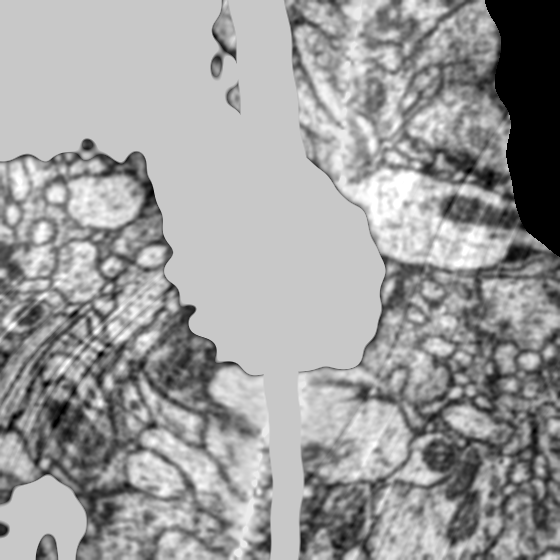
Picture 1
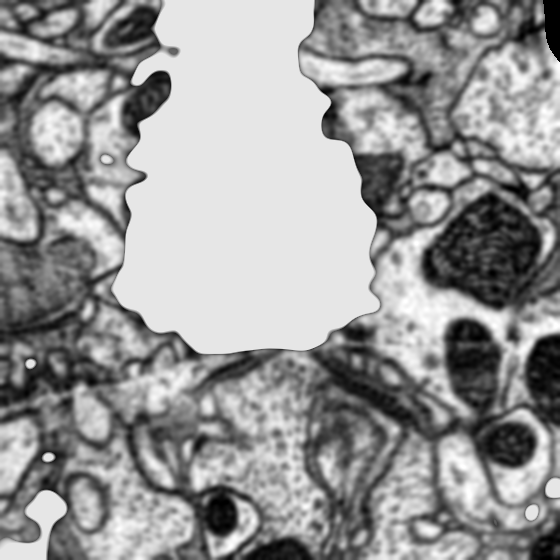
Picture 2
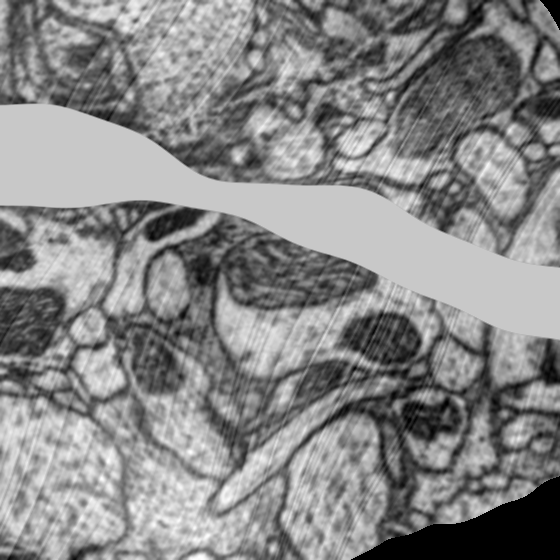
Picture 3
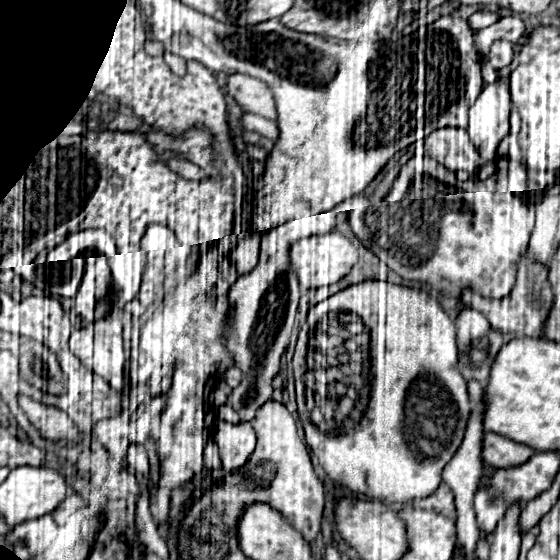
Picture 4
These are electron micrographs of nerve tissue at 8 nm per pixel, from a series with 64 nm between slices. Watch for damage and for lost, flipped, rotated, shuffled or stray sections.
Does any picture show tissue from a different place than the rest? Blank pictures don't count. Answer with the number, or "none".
1

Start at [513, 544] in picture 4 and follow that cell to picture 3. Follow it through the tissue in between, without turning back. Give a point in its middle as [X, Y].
[517, 434]

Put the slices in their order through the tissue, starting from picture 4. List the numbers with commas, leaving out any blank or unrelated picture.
4, 2, 3

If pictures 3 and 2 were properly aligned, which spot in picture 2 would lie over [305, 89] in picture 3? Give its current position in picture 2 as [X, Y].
[164, 357]

